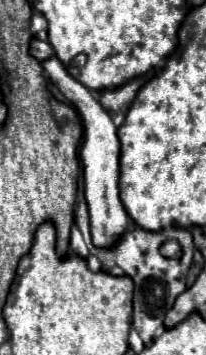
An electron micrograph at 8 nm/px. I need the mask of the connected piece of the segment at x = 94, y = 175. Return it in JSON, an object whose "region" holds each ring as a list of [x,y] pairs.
{"region":[[[51,56],[41,62],[45,74],[49,80],[63,92],[63,96],[77,108],[83,126],[83,146],[81,146],[81,160],[83,160],[83,172],[85,172],[85,198],[89,204],[91,214],[91,236],[93,244],[97,248],[113,248],[131,228],[133,222],[125,214],[125,208],[119,200],[119,142],[117,142],[117,128],[109,116],[109,112],[93,98],[91,90],[79,84],[75,78],[67,74],[61,60],[57,56]]]}

